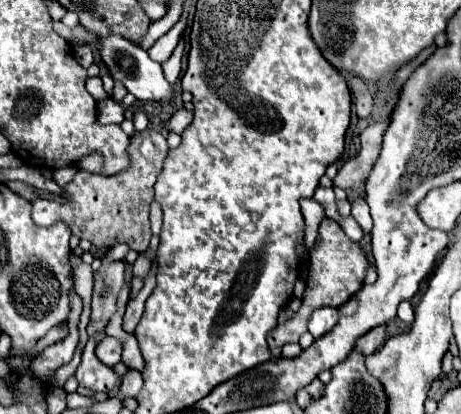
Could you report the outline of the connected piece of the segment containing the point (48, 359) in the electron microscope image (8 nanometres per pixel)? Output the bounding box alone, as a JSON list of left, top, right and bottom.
[30,288,82,380]

